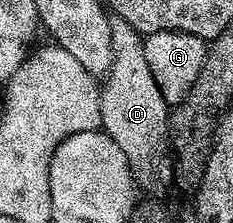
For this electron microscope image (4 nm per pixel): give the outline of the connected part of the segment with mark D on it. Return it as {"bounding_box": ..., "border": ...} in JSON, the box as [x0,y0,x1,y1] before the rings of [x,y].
{"bounding_box":[99,21,173,191],"border":[[[115,21],[111,24],[111,48],[113,57],[111,67],[101,83],[99,100],[101,101],[101,127],[125,153],[125,161],[131,166],[131,176],[136,184],[147,191],[163,191],[173,183],[173,156],[169,150],[169,104],[157,89],[153,73],[149,73],[149,61],[145,61],[143,39],[127,23]]]}

